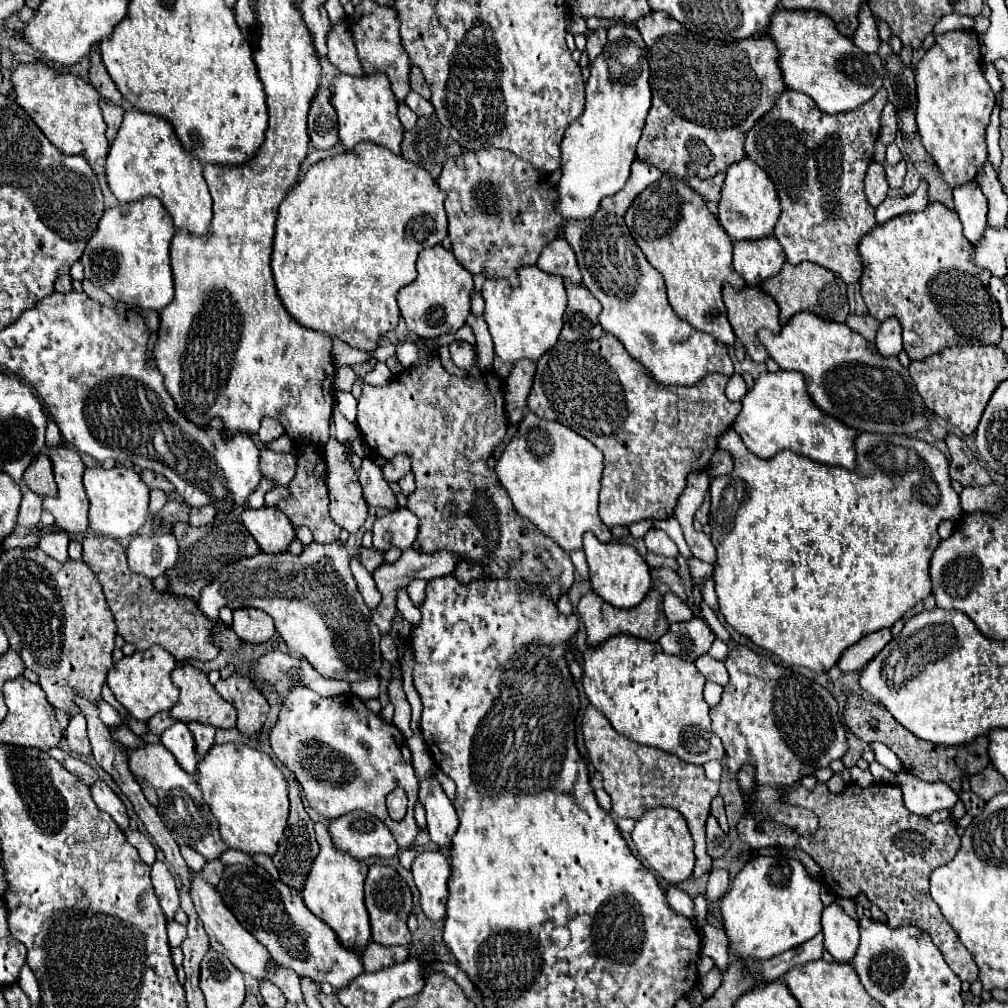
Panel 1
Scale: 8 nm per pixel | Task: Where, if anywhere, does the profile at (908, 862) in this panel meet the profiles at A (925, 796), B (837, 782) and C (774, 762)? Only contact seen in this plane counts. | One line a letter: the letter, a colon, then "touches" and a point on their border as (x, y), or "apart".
A: touches (904, 802)
B: touches (835, 793)
C: touches (787, 825)

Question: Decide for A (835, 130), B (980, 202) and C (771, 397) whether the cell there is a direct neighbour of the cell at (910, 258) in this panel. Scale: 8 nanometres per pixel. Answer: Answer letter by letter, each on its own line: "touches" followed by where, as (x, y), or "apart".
A: touches (858, 252)
B: touches (962, 226)
C: apart

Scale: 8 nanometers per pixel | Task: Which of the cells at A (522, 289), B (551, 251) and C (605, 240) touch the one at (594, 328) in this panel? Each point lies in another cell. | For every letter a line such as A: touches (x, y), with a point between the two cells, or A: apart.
A: touches (565, 308)
B: touches (572, 281)
C: touches (600, 305)

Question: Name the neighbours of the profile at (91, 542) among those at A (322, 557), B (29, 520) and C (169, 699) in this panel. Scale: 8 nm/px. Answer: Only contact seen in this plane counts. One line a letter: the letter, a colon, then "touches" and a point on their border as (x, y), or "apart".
A: touches (203, 613)
B: apart
C: touches (164, 649)

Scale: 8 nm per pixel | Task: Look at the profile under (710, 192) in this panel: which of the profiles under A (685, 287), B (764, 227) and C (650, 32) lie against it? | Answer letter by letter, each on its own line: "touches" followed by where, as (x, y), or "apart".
A: touches (695, 191)
B: touches (721, 187)
C: touches (705, 178)

